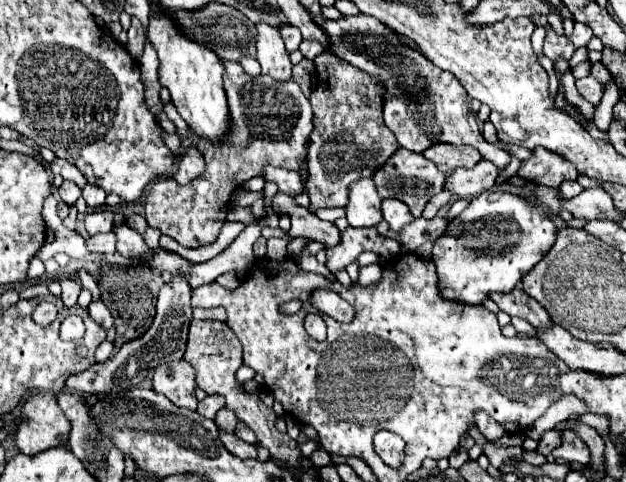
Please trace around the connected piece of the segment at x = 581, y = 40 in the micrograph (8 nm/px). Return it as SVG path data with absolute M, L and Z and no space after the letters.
M575 23L575 31L571 33L569 39L571 39L571 43L575 47L585 47L591 37L593 37L593 33L591 33L591 29L585 23Z

